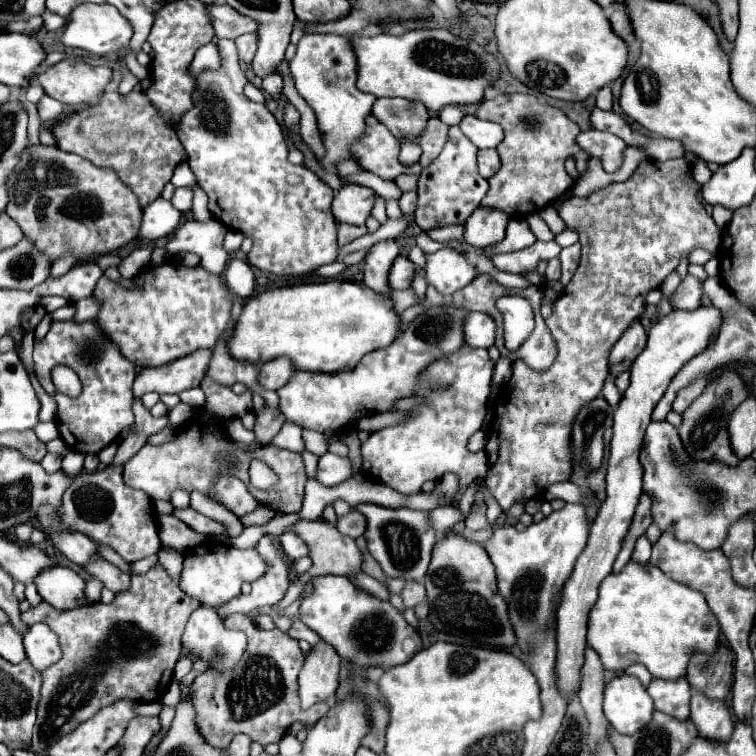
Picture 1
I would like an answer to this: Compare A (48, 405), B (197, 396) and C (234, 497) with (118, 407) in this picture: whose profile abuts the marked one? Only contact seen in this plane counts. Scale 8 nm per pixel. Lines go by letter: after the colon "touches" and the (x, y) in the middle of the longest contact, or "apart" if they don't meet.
A: touches (48, 394)
B: apart
C: apart

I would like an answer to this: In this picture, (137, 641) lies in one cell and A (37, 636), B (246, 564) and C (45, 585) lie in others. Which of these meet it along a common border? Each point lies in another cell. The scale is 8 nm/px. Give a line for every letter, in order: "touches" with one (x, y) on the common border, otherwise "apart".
A: touches (58, 642)
B: touches (188, 595)
C: touches (62, 609)

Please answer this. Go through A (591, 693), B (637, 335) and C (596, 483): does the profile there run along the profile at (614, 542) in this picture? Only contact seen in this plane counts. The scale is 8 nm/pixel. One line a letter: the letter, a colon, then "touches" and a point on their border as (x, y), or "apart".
A: touches (581, 668)
B: touches (643, 348)
C: touches (605, 482)

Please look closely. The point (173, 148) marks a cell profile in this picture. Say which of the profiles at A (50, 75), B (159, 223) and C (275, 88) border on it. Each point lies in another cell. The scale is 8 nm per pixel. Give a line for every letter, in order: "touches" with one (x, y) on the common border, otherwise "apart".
A: touches (94, 103)
B: touches (151, 202)
C: apart

